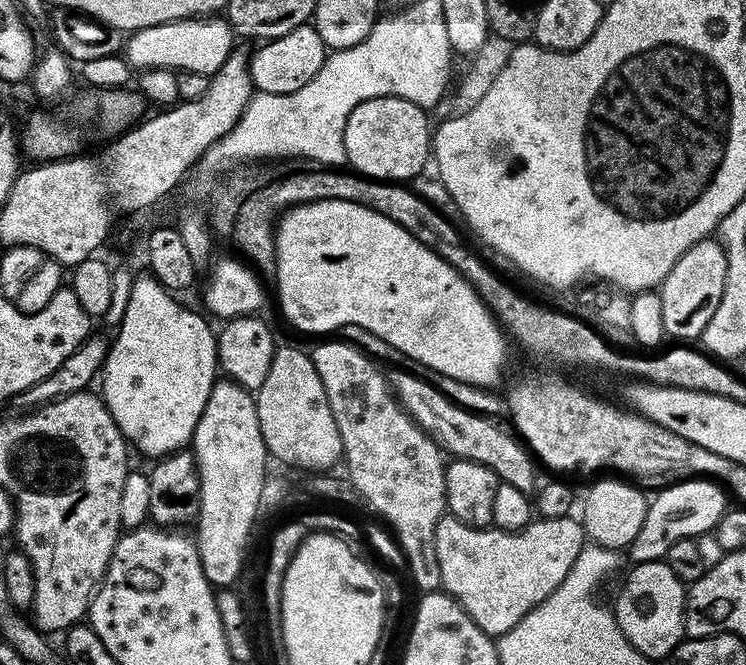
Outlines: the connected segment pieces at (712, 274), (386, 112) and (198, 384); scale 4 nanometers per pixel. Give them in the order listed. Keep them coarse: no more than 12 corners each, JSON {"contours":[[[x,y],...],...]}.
{"contours":[[[719,239],[699,240],[658,291],[662,326],[695,341],[726,290]],[[400,97],[355,106],[351,171],[412,182],[430,164],[430,116]],[[137,275],[104,405],[151,458],[191,441],[217,333]]]}

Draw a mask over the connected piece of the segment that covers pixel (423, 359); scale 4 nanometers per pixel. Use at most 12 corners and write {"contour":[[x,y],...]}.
{"contour":[[358,202],[275,229],[284,316],[362,326],[499,389],[509,337],[456,265]]}

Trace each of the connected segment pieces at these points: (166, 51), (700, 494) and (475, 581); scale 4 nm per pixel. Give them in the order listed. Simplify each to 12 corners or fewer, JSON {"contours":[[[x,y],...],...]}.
{"contours":[[[219,15],[139,28],[127,37],[136,70],[211,78],[233,47]],[[684,478],[651,497],[626,549],[633,565],[712,532],[726,492]],[[571,515],[434,530],[440,588],[493,638],[570,574]]]}

